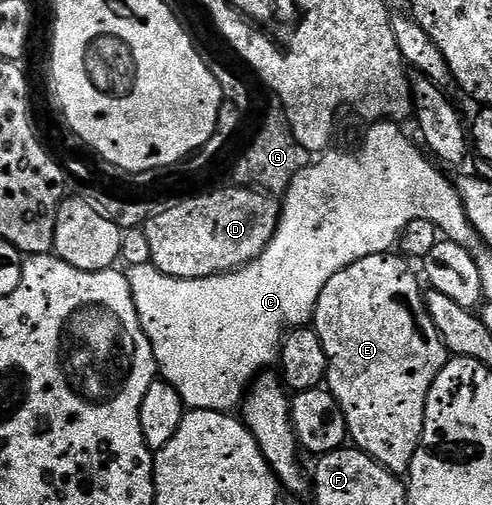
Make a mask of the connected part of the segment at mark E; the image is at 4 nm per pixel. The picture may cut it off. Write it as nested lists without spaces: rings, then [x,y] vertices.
[[[398,253],[364,257],[360,261],[348,265],[340,273],[336,273],[336,277],[332,277],[332,281],[328,281],[328,285],[324,285],[312,320],[314,332],[320,337],[320,341],[324,345],[324,353],[328,353],[328,357],[330,358],[328,361],[328,369],[326,370],[325,386],[334,394],[336,401],[340,405],[340,409],[344,413],[346,429],[353,446],[357,447],[359,451],[363,451],[364,454],[372,456],[382,467],[393,471],[399,477],[405,476],[409,472],[410,466],[412,465],[412,457],[416,453],[419,443],[422,442],[424,413],[426,412],[428,393],[432,389],[436,377],[444,369],[444,365],[448,361],[448,352],[444,341],[440,337],[436,325],[432,325],[432,317],[426,308],[426,296],[424,294],[423,284],[420,282],[416,271],[416,276],[414,276],[414,271],[409,266],[413,267]]]

